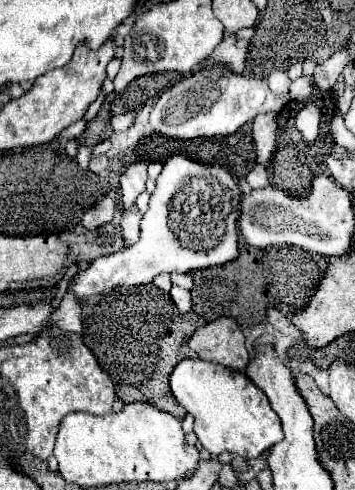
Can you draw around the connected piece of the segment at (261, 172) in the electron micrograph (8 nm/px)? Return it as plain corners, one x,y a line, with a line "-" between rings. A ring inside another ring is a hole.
260,163
255,164
247,174
246,180
253,189
262,189
270,184
266,167

